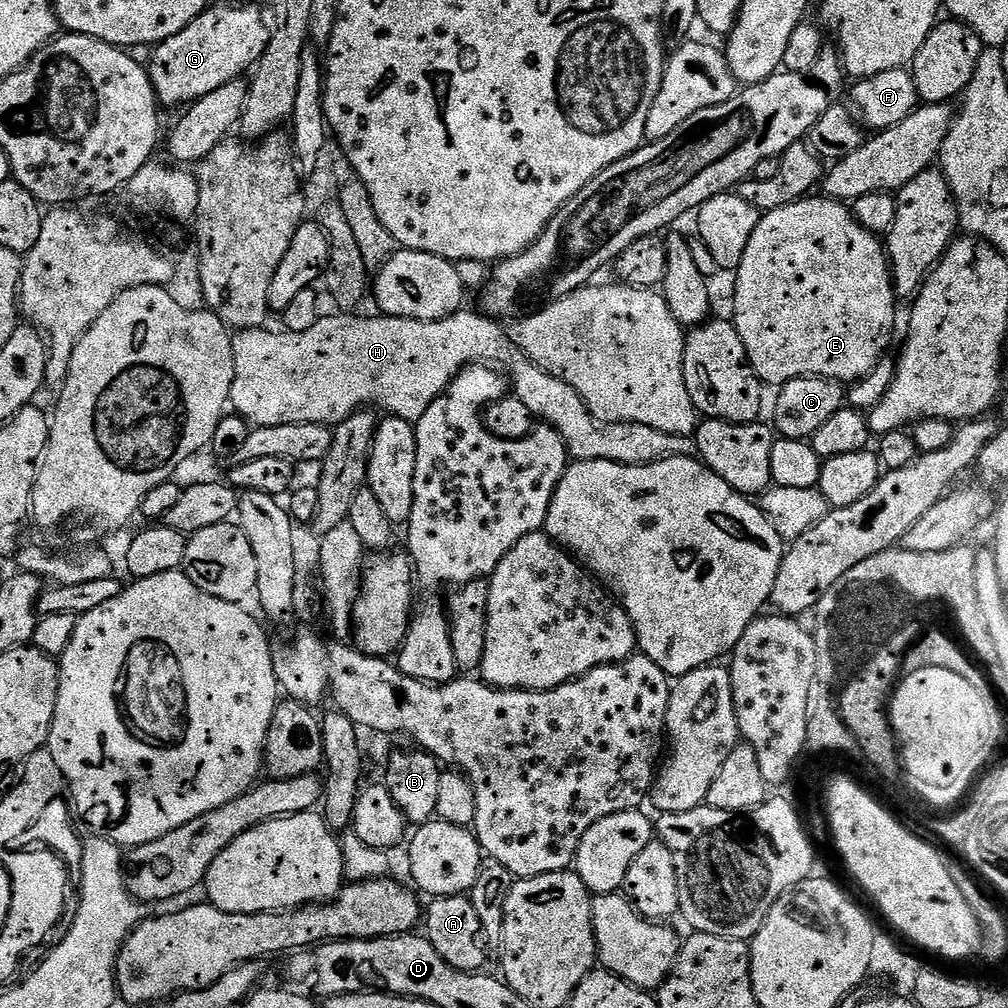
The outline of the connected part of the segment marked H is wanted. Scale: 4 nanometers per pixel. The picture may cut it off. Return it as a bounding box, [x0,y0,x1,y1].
[230,310,697,464]

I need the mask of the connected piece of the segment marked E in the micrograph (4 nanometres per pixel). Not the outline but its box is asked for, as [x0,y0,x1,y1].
[732,194,896,386]

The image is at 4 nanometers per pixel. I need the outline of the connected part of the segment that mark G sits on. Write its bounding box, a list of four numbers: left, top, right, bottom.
[147,4,270,105]

